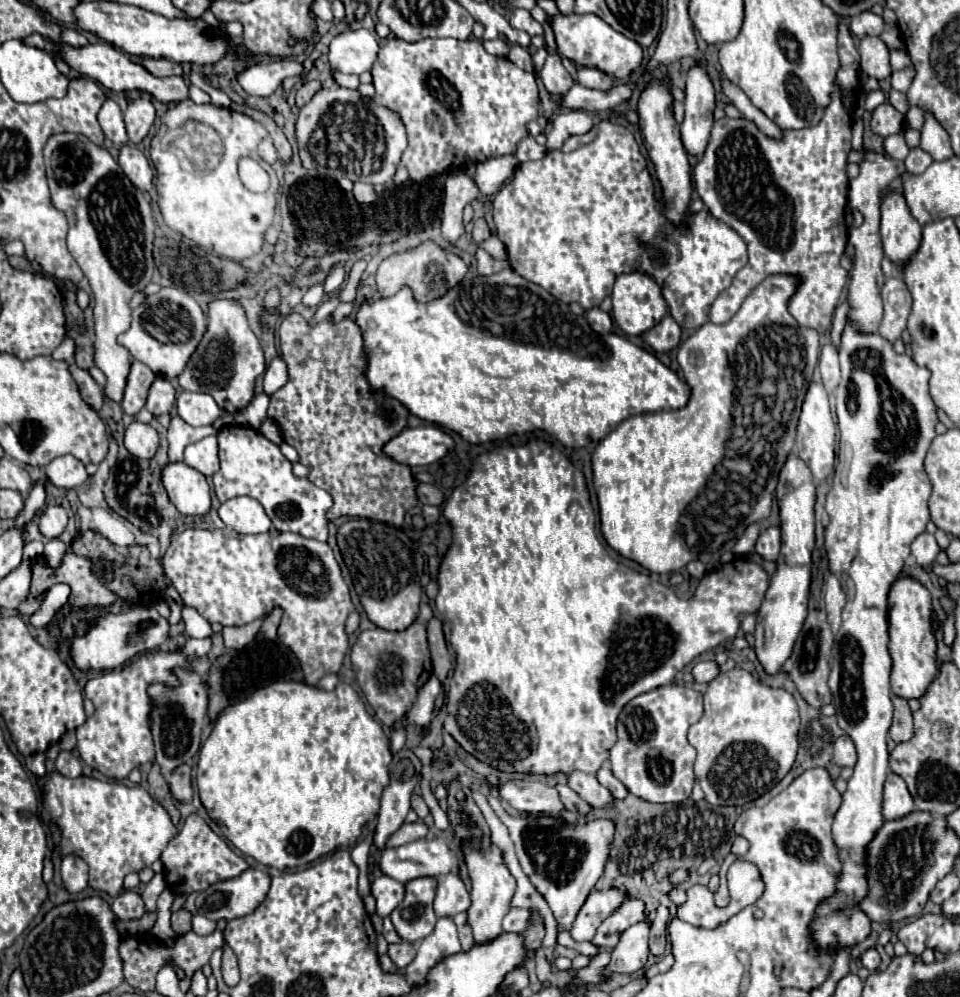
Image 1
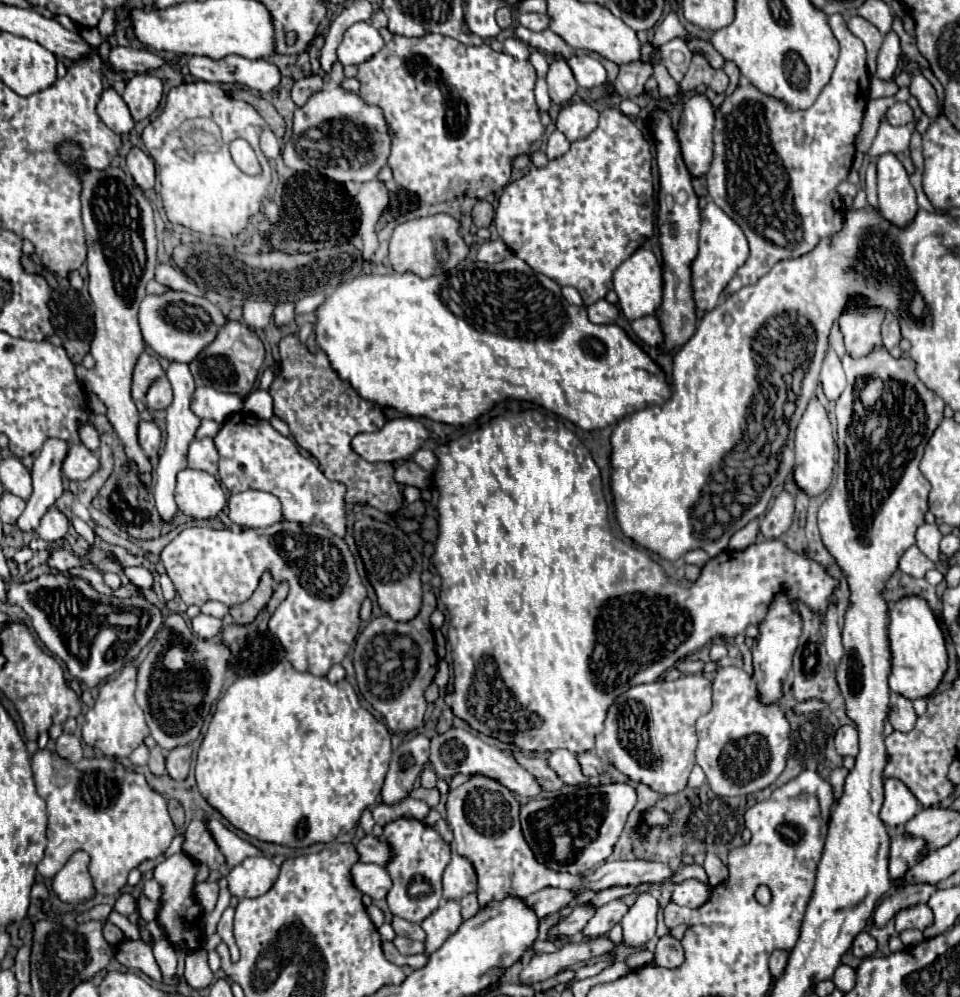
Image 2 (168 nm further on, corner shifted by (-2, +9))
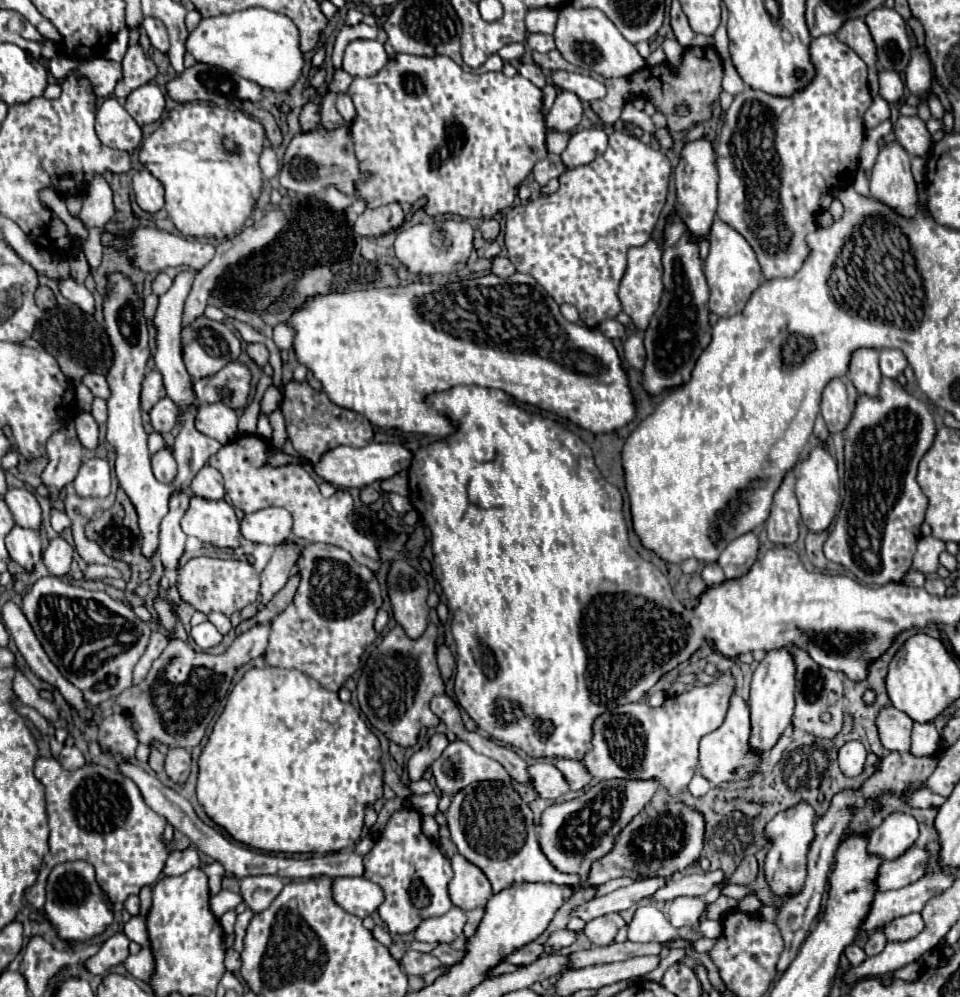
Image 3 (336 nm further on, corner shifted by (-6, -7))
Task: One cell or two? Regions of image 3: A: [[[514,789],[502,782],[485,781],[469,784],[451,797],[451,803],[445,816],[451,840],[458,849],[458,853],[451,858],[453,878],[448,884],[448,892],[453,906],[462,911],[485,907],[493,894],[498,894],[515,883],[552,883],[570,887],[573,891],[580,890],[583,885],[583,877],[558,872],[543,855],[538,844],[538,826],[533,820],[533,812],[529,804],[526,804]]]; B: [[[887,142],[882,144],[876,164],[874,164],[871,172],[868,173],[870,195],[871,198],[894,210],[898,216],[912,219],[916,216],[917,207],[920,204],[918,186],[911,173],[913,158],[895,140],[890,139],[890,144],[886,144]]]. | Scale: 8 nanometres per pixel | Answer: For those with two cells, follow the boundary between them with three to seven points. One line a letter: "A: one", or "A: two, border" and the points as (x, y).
A: two, border (458, 853), (473, 863), (485, 875), (493, 893)
B: one

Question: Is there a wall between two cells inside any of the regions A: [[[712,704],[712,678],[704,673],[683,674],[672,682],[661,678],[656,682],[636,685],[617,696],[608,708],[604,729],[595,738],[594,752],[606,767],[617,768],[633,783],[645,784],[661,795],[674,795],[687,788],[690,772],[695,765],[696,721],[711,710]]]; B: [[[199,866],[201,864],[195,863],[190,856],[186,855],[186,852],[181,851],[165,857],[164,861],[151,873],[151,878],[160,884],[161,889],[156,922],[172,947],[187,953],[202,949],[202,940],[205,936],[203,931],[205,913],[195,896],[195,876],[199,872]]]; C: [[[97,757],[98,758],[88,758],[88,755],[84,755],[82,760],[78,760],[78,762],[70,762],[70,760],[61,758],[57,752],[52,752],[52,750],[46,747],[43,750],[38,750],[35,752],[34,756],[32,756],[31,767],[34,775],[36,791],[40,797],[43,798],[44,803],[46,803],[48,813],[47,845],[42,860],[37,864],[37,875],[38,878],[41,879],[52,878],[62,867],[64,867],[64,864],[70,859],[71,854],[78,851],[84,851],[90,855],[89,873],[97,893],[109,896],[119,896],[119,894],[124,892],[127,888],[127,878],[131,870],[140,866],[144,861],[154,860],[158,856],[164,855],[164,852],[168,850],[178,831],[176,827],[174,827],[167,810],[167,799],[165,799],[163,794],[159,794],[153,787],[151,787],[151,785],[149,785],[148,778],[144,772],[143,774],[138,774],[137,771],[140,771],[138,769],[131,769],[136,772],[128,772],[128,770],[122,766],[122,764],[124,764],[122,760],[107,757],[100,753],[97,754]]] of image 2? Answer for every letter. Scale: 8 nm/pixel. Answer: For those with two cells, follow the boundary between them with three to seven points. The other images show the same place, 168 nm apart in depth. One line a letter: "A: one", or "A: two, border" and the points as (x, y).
A: one
B: one
C: one

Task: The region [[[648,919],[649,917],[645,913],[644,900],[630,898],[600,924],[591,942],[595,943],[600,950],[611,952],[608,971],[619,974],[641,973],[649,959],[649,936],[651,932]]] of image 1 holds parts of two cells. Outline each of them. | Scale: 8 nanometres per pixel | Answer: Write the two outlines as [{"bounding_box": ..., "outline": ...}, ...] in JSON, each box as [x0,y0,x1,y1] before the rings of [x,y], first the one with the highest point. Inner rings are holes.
[{"bounding_box":[591,898,648,951],"outline":[[[630,898],[600,924],[591,942],[595,943],[600,950],[611,951],[619,943],[620,936],[628,927],[648,919],[644,900]]]},{"bounding_box":[608,921,650,974],"outline":[[[650,921],[631,925],[620,936],[619,943],[611,950],[608,971],[612,973],[640,974],[648,961]]]}]

